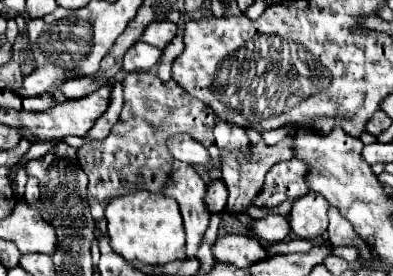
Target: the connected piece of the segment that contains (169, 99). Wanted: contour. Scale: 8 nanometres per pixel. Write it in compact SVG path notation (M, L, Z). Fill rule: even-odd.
M131 72L125 76L123 86L125 104L111 134L77 150L79 164L89 176L87 202L95 220L103 218L103 210L111 198L129 194L129 190L165 190L173 170L173 156L167 148L169 136L189 134L207 148L213 144L215 112L205 102L191 98L177 82L163 82L153 72Z

